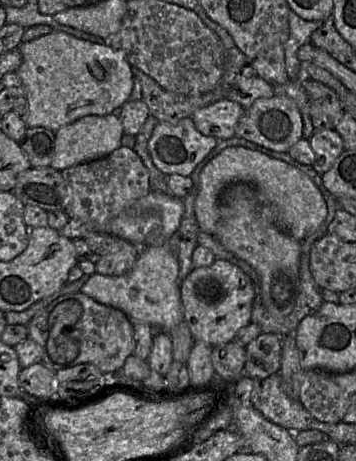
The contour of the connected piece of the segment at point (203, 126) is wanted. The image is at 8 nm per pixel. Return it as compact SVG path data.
M223 98L199 108L191 118L201 134L225 140L235 136L236 125L244 112L237 102Z

